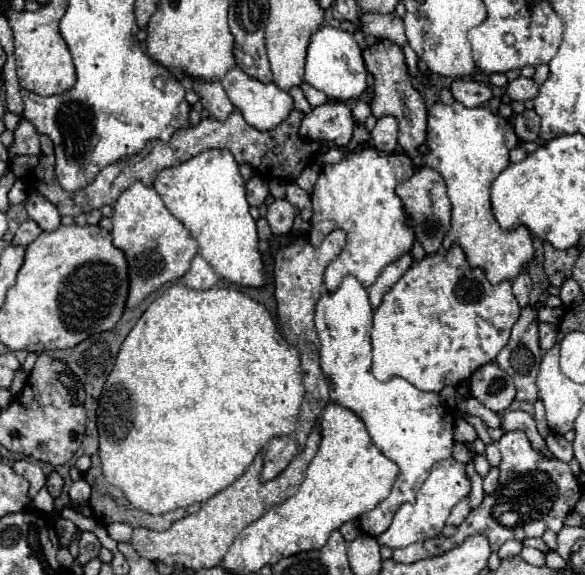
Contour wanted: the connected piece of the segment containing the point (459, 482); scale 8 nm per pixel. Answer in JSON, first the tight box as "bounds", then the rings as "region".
{"bounds":[376,459,470,549],"region":[[[444,459],[444,461],[438,461],[434,465],[434,469],[430,471],[430,477],[424,481],[424,485],[420,487],[418,495],[416,495],[416,501],[414,505],[402,505],[396,513],[394,513],[394,519],[392,523],[388,525],[388,529],[384,533],[380,533],[376,537],[376,541],[380,545],[388,545],[390,549],[398,549],[398,547],[408,547],[416,541],[422,541],[422,539],[428,539],[428,537],[434,537],[438,533],[442,533],[448,517],[450,517],[450,511],[452,507],[468,497],[470,493],[470,479],[466,477],[466,467],[464,463],[458,463],[456,459]]]}

